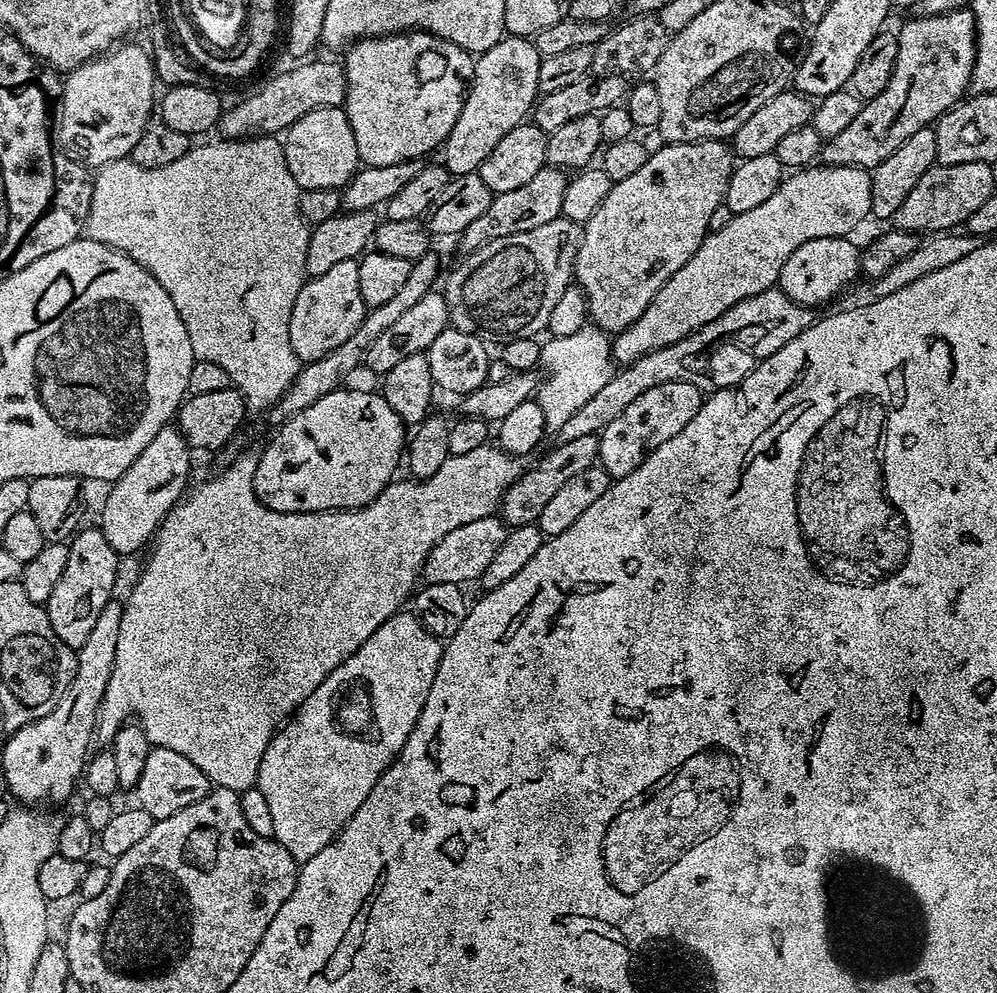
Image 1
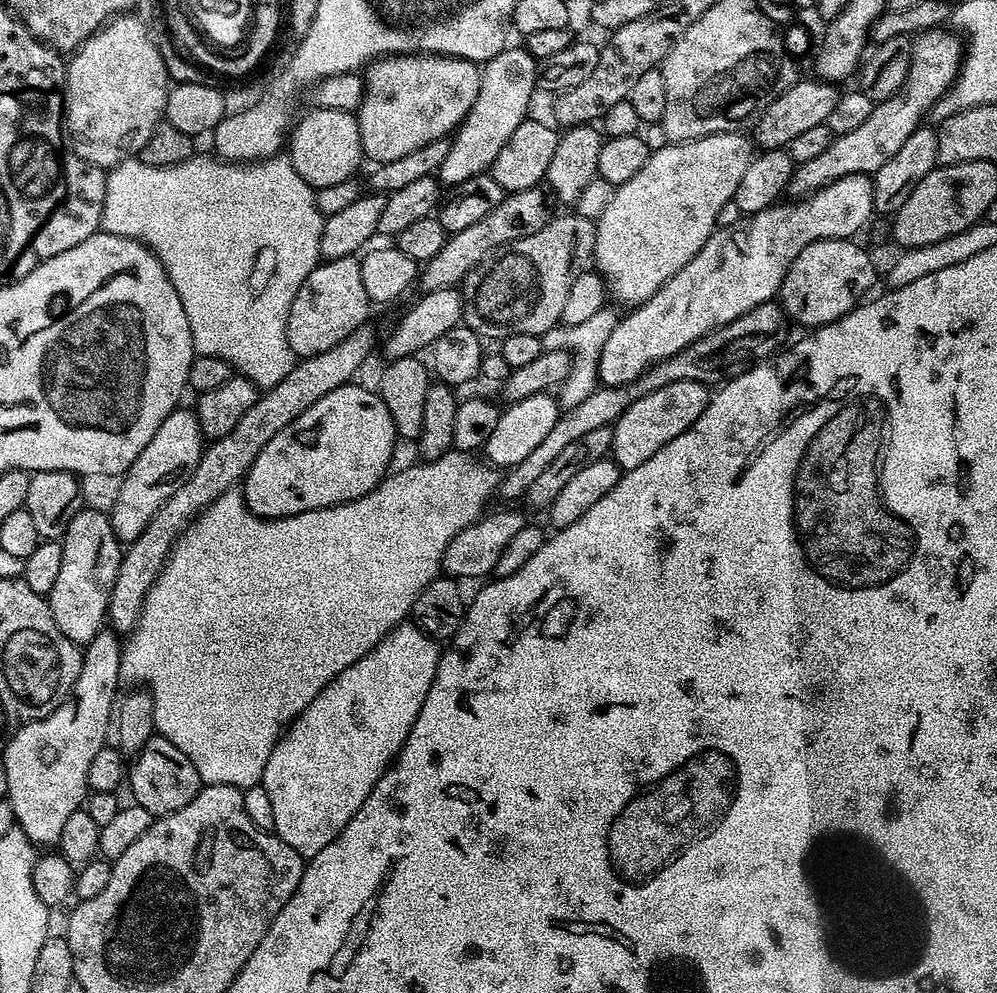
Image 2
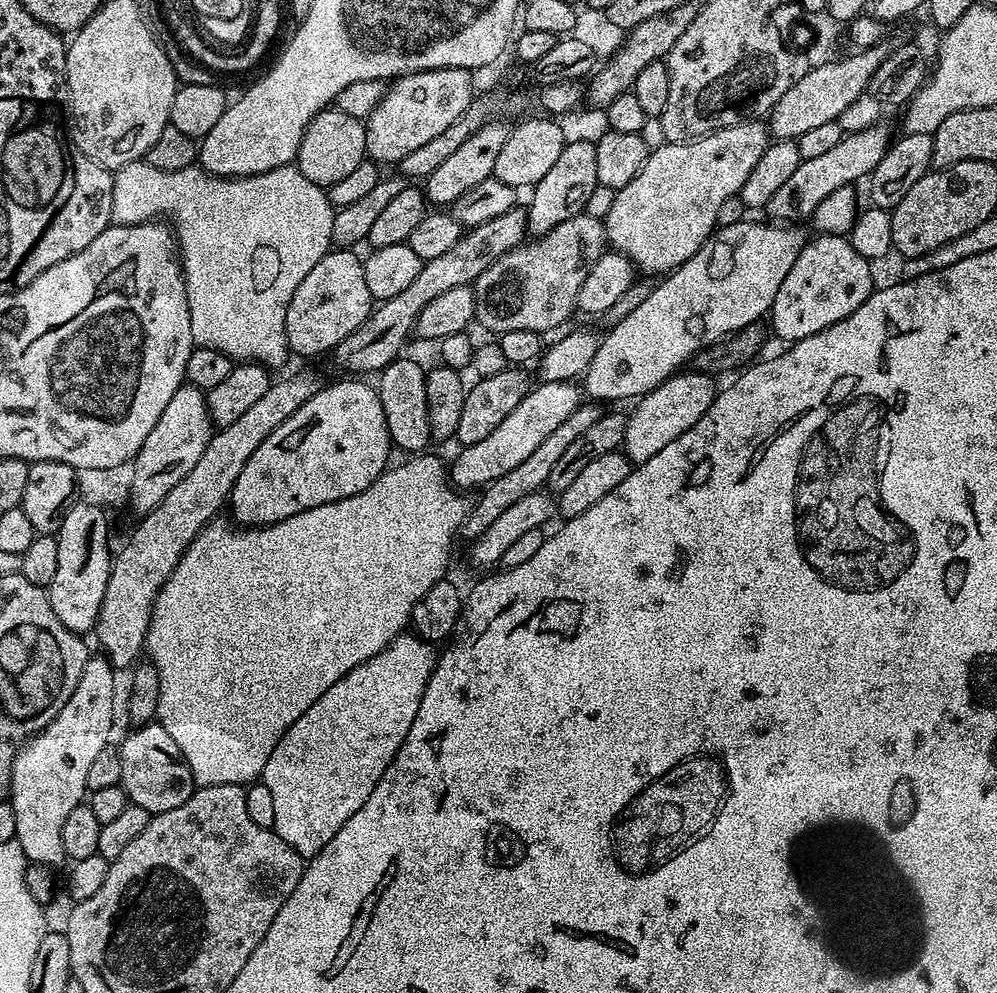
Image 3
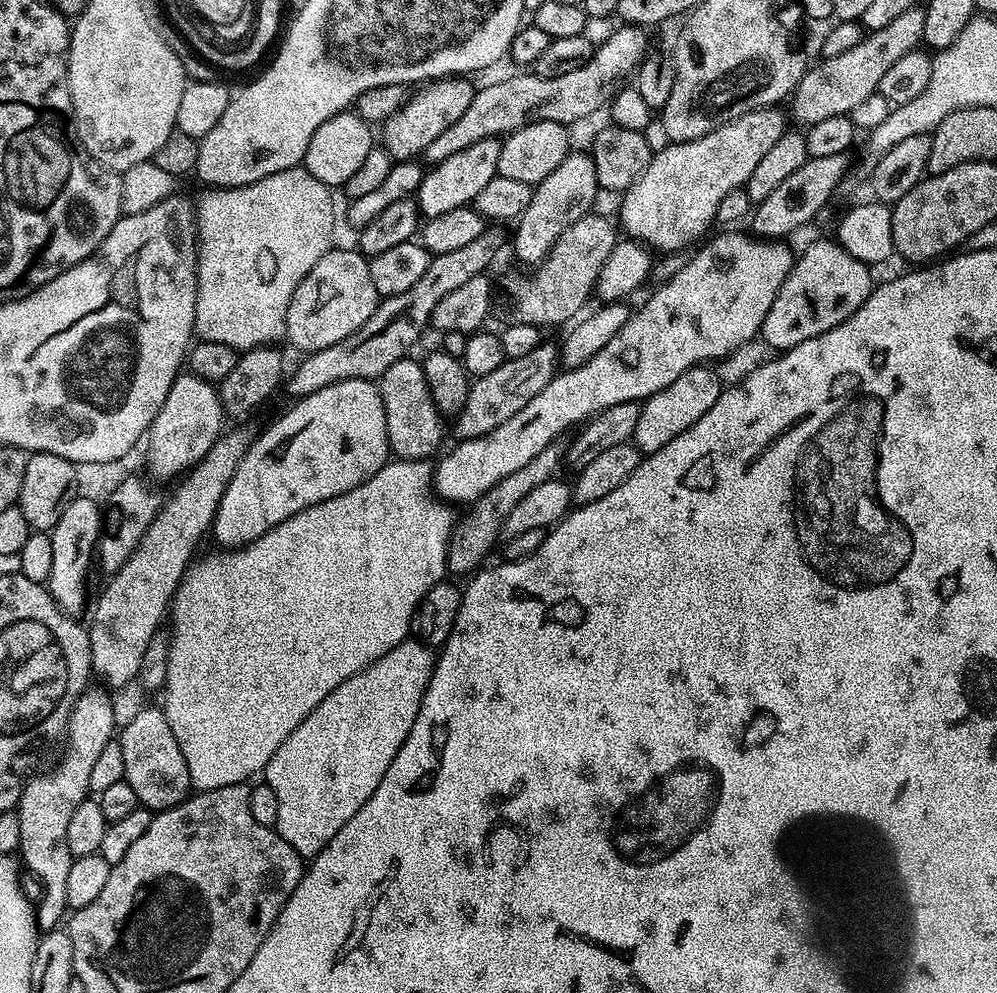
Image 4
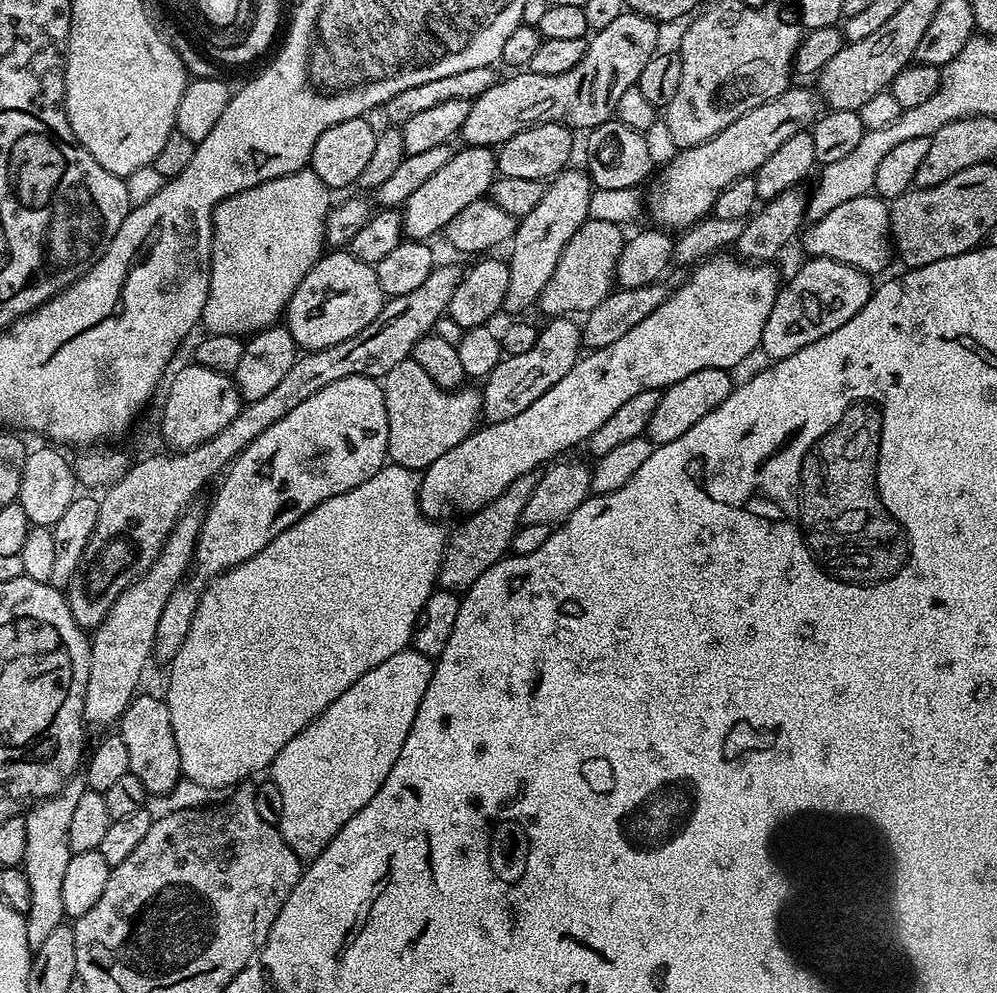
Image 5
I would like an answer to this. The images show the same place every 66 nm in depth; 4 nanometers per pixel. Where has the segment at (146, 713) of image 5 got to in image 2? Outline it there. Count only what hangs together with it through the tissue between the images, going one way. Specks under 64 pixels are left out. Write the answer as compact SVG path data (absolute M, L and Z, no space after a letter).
M159 734L153 735L131 761L126 772L126 784L127 787L132 787L131 799L146 806L146 810L150 810L154 818L182 810L182 806L193 800L202 787L198 770L194 770L194 762L190 762L190 758L186 758L186 754L178 750L178 746Z

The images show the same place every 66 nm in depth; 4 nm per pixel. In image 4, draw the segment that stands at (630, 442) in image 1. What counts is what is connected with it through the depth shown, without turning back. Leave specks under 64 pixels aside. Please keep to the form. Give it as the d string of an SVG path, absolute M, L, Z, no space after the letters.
M697 366L686 370L686 374L674 378L670 386L658 390L658 394L643 401L638 416L638 426L634 426L632 435L632 440L641 453L662 450L666 442L674 442L674 438L678 438L682 430L690 430L690 426L694 426L694 422L698 422L698 418L702 418L702 414L706 414L706 410L710 410L714 402L718 402L722 383L720 384L719 378L710 369L711 367L708 366Z

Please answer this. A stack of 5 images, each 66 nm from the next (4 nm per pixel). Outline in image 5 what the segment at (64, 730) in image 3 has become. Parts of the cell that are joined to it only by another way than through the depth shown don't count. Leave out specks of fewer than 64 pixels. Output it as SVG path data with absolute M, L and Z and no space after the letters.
M73 778L58 794L32 805L24 816L26 822L26 854L23 869L30 882L30 906L24 921L26 922L26 942L35 949L46 942L46 938L66 917L62 906L62 881L66 875L66 866L70 866L72 847L68 841L70 818L74 815L74 805L86 791L83 779Z

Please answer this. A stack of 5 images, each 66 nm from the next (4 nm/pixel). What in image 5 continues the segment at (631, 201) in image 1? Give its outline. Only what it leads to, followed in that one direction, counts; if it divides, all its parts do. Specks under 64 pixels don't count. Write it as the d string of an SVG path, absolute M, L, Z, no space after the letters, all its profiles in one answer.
M790 86L778 94L778 98L746 110L742 118L730 122L730 126L714 134L714 138L677 151L677 156L665 166L660 185L652 192L651 223L664 230L683 230L698 223L711 213L718 194L722 194L726 186L744 176L752 176L782 142L794 138L794 134L809 131L818 119L818 96L813 89L811 92L808 88L796 87Z

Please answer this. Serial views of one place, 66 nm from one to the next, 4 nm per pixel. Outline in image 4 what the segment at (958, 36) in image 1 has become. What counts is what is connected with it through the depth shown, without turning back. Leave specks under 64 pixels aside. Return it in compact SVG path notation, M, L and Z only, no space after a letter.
M843 152L827 158L809 158L802 166L798 166L790 178L785 178L761 204L755 205L750 216L751 231L757 237L775 241L777 238L788 238L784 236L806 227L823 210L836 187L843 182L848 172L849 158L849 153Z

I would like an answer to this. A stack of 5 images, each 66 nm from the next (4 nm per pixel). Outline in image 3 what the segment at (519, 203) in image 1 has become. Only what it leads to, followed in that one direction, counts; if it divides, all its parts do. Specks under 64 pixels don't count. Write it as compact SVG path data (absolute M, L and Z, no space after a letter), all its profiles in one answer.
M520 206L511 208L505 214L500 214L497 218L492 218L488 222L479 224L476 228L469 229L441 257L425 261L418 278L414 278L414 281L410 282L410 285L406 286L397 297L373 307L372 315L368 320L362 322L362 326L358 326L358 330L354 330L354 334L350 334L335 348L336 364L344 371L341 373L380 373L391 360L397 359L403 353L401 350L408 336L411 337L418 314L425 309L426 304L447 290L475 283L486 266L492 265L502 254L508 253L510 249L516 248L525 241L527 225L527 211Z

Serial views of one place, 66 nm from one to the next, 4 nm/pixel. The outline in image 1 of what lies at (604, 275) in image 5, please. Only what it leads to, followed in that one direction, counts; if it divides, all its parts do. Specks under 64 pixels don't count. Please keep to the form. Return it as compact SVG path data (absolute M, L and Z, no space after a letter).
M560 215L544 226L495 238L481 248L467 253L463 257L464 261L449 274L448 281L442 284L449 325L485 342L539 337L539 332L543 333L547 329L550 310L554 310L558 298L562 298L562 294L566 294L573 283L581 231L581 225Z

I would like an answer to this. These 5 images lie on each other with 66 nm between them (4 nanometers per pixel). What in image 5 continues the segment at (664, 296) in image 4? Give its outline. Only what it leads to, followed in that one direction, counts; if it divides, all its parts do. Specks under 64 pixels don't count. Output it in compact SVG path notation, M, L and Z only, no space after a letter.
M717 254L695 265L691 269L692 277L677 292L675 290L669 291L668 297L664 299L662 306L658 306L658 310L654 310L654 314L642 318L642 322L638 322L638 326L633 326L627 334L622 334L622 338L610 342L610 346L593 348L587 354L581 355L580 359L576 361L576 365L570 370L570 374L566 374L566 378L554 382L554 386L550 386L550 390L546 390L546 394L542 394L542 398L538 398L538 402L530 402L530 406L526 406L526 410L522 410L522 414L514 414L514 418L506 418L506 422L477 427L476 431L469 434L465 440L458 442L458 446L454 446L454 450L446 450L446 454L442 454L442 458L438 458L438 462L434 462L429 468L423 469L420 477L420 513L427 520L445 522L444 520L450 519L455 512L471 514L482 510L482 506L494 502L494 498L498 498L498 494L502 494L502 490L506 486L510 486L510 482L522 478L522 474L535 472L541 467L539 464L545 463L544 465L547 465L549 462L563 457L560 455L567 448L572 448L575 444L583 445L587 442L594 434L594 430L598 430L598 426L602 426L602 422L606 422L606 418L612 417L614 410L619 410L622 407L622 402L634 398L634 394L666 389L674 382L682 382L682 378L686 378L698 370L706 370L707 368L735 369L735 364L742 363L752 351L757 351L760 348L760 339L762 338L762 330L766 326L766 318L770 318L770 310L776 301L777 292L782 287L782 280L776 277L776 272L772 269L773 265L771 263L756 262L751 264L737 258L735 255L732 255L733 257L728 255L732 254Z

